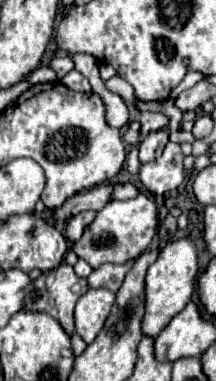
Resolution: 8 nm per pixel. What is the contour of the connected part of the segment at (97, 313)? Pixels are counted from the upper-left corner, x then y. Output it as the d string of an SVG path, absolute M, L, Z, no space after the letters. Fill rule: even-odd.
M88 288L84 296L80 296L76 310L74 310L74 322L76 322L76 334L86 342L92 344L98 332L102 330L110 308L114 304L114 292L108 292L104 288Z

